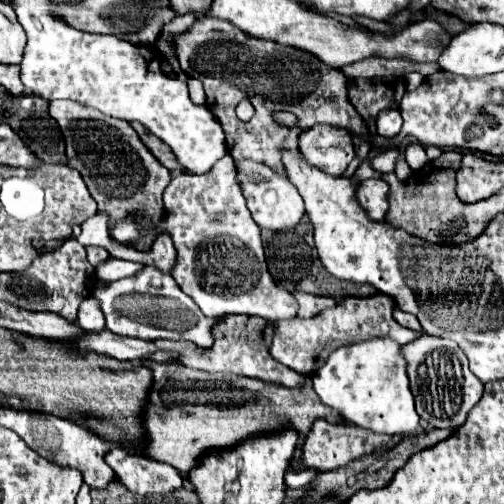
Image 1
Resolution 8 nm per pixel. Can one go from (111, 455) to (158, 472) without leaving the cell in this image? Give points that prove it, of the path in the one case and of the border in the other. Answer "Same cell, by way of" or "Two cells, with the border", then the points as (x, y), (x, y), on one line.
Same cell, by way of (119, 468), (145, 462)

